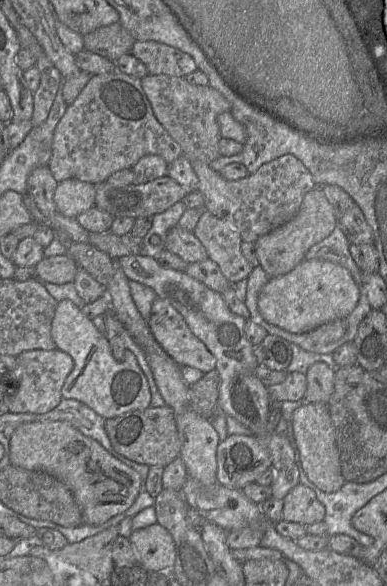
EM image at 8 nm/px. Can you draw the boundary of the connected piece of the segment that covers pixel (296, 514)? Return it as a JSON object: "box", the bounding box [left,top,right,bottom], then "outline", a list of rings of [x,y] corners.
{"box":[282,483,325,526],"outline":[[[299,483],[283,498],[282,519],[308,526],[323,522],[325,506],[318,500],[315,492]]]}

